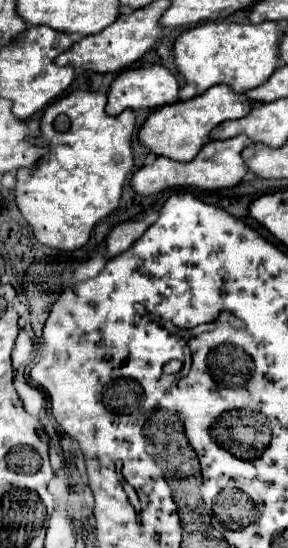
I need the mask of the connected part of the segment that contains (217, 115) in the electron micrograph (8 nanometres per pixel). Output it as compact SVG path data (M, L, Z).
M225 84L213 86L201 96L195 96L185 102L167 104L167 106L157 108L155 112L151 112L149 118L145 120L145 124L139 128L137 140L155 156L165 156L175 162L189 162L189 160L193 160L193 156L197 156L201 146L207 142L209 132L217 124L221 124L225 120L243 118L245 114L249 114L249 110L251 110L251 102L247 100L245 94L235 94Z

